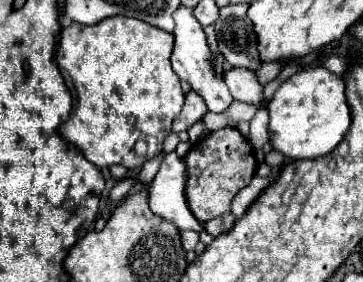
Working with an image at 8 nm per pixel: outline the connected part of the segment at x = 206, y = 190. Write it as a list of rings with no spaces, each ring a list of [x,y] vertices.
[[[224,127],[218,131],[208,133],[198,143],[192,145],[192,149],[184,157],[186,163],[186,199],[192,215],[206,223],[212,217],[224,215],[230,211],[230,203],[234,195],[248,185],[248,181],[254,177],[256,171],[256,159],[252,145],[248,139],[234,127]]]

